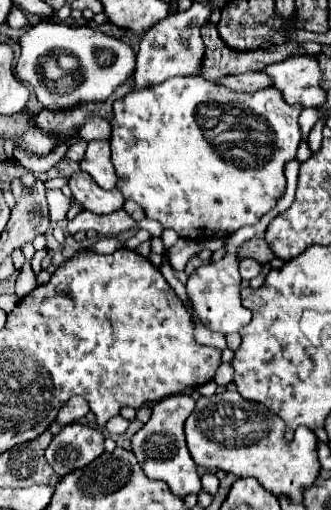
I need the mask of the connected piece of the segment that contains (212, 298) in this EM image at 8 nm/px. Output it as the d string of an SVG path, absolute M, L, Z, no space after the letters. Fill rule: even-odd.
M292 159L284 165L284 173L286 173L286 191L282 193L282 197L278 199L276 207L272 211L268 211L266 215L262 215L262 219L254 225L254 227L242 227L238 229L238 233L230 235L224 243L226 247L226 255L218 261L218 263L210 263L210 265L202 265L198 267L186 281L186 293L188 293L188 299L190 299L190 305L194 309L194 313L198 315L200 323L210 329L210 331L216 331L216 333L222 333L222 335L228 335L228 333L236 333L242 325L250 323L252 319L252 313L250 309L242 307L240 305L240 273L238 273L238 249L242 247L244 241L256 237L256 235L264 235L268 223L284 213L292 201L294 201L294 191L296 191L296 183L298 183L298 169L300 169L300 161L298 159Z

